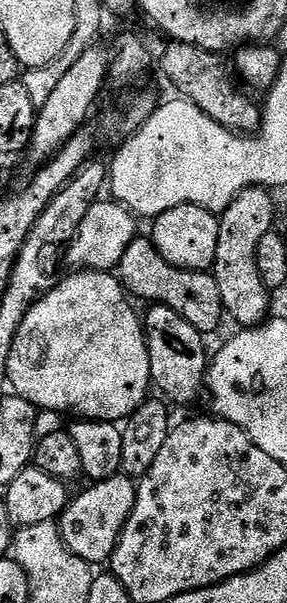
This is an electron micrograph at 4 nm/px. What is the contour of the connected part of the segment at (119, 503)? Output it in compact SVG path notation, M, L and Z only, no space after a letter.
M120 471L104 481L97 481L86 486L84 493L79 493L70 498L67 510L57 519L60 532L62 533L69 550L83 561L87 561L92 567L103 567L111 560L115 548L125 531L125 525L129 523L129 517L133 515L135 506L136 482Z

